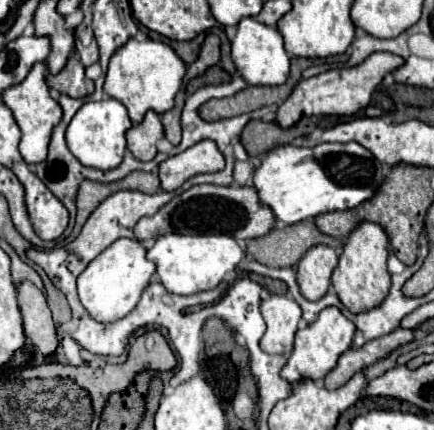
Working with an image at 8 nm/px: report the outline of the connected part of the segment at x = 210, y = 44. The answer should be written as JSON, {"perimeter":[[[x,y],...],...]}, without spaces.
{"perimeter":[[[207,33],[205,41],[203,41],[203,45],[201,45],[199,57],[187,67],[187,75],[185,75],[185,79],[193,79],[193,77],[205,73],[211,65],[219,63],[219,45],[221,45],[219,37],[213,35],[213,33]]]}

